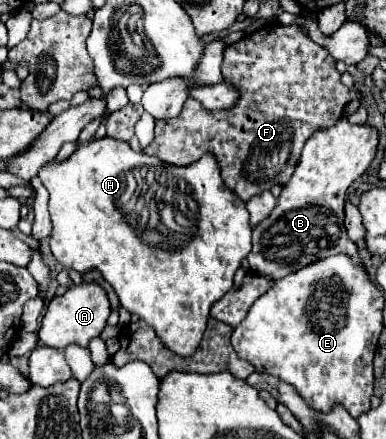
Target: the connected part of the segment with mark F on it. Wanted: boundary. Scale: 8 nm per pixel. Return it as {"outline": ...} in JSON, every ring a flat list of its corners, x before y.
{"outline":[[273,22,269,26,261,26,261,30,255,30,243,40,229,44,223,58,223,76,241,90,237,106,231,110,209,112,197,100,187,98,183,112,177,118,157,122,155,140,145,148,145,154,157,156,163,162,175,166,189,166,203,154,213,154,227,188,231,188,233,194,243,202,273,186,285,186,301,158,301,150,309,136,319,128,333,126,351,100,363,100,363,94,357,88,347,88,341,82,335,60,323,46,315,44,299,24,283,26,279,22]]}

